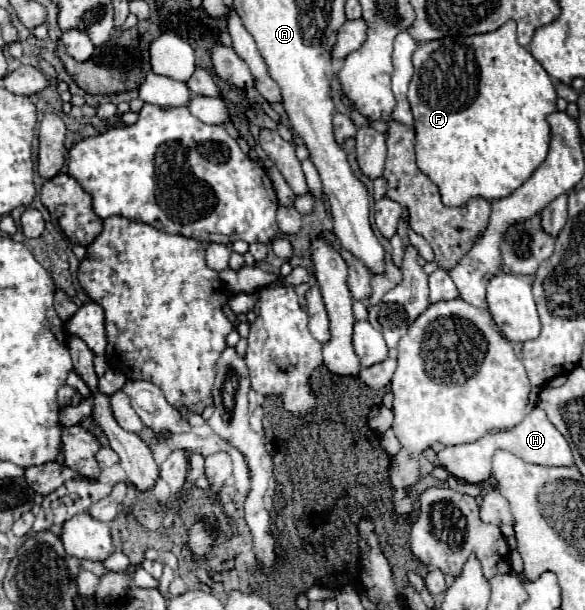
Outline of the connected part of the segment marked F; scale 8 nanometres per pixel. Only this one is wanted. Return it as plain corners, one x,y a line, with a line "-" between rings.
509,20
507,24
503,24
499,30
495,32
487,32
487,34
477,34
477,36
465,36
465,38
443,38
443,40
433,40
433,42
425,42
419,44
419,48
413,54
413,66
415,66
415,74
411,78
409,84
409,92
407,92
407,100
411,104
411,112
413,112
413,128
415,134
419,134
419,140
415,144
415,152
417,152
417,166
431,178
431,182
439,188
441,192
441,200
445,206
463,206
467,204
471,198
485,198
489,202
505,198
509,194
513,194
535,170
537,166
545,160
547,150
549,150
549,124
547,124
547,114
555,112
555,86
549,78
549,74
543,70
543,66
523,48
517,44
517,34
515,34
515,22

